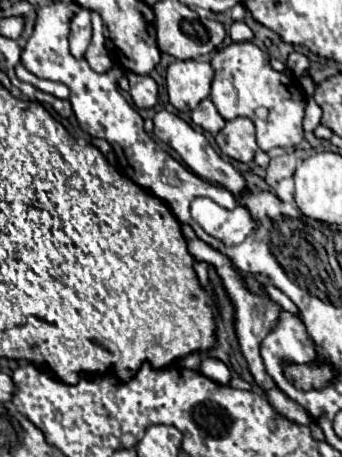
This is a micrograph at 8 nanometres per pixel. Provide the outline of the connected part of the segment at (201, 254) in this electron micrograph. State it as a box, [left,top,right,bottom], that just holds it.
[181,223,281,391]

